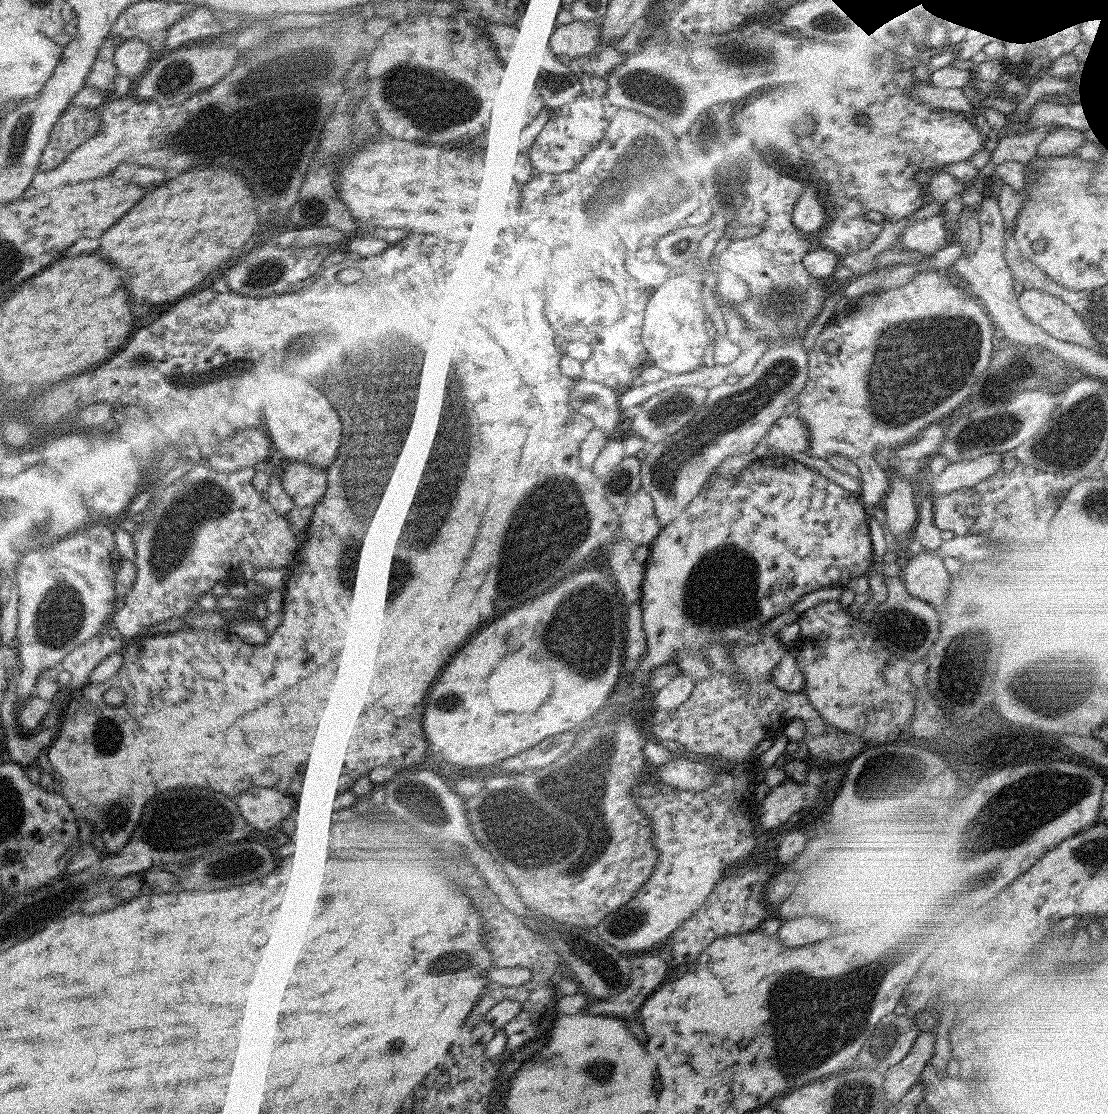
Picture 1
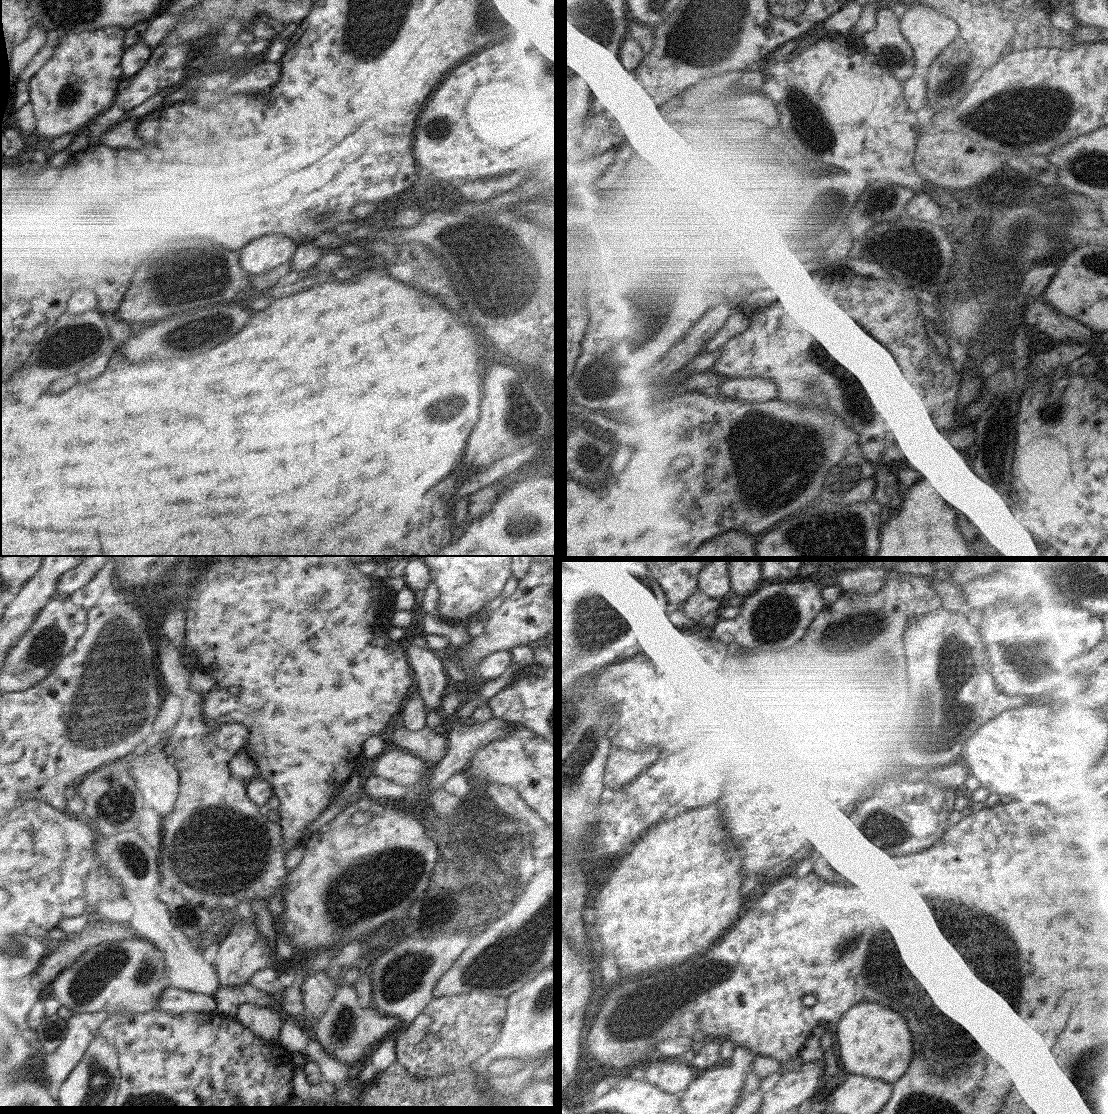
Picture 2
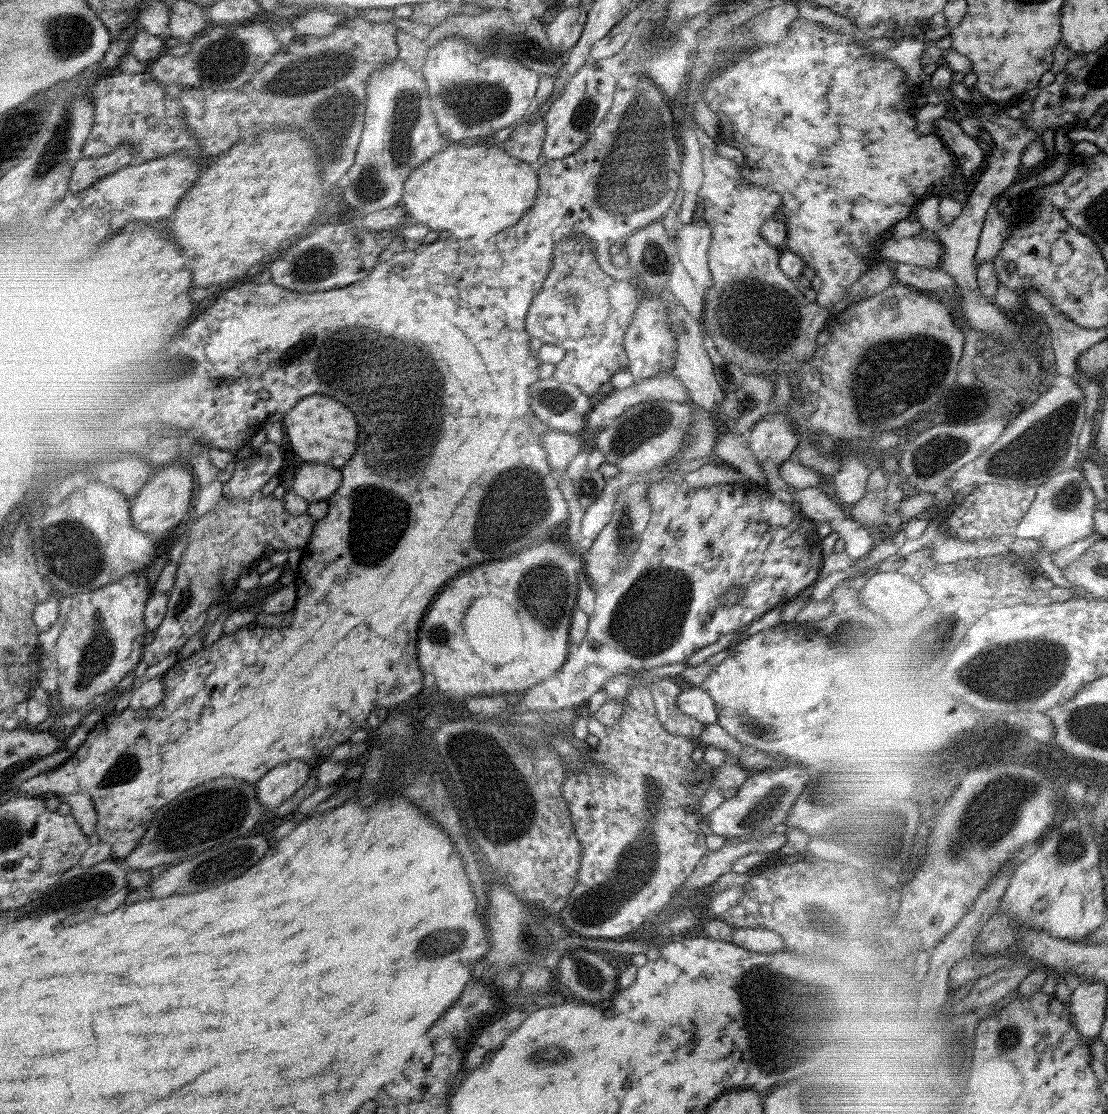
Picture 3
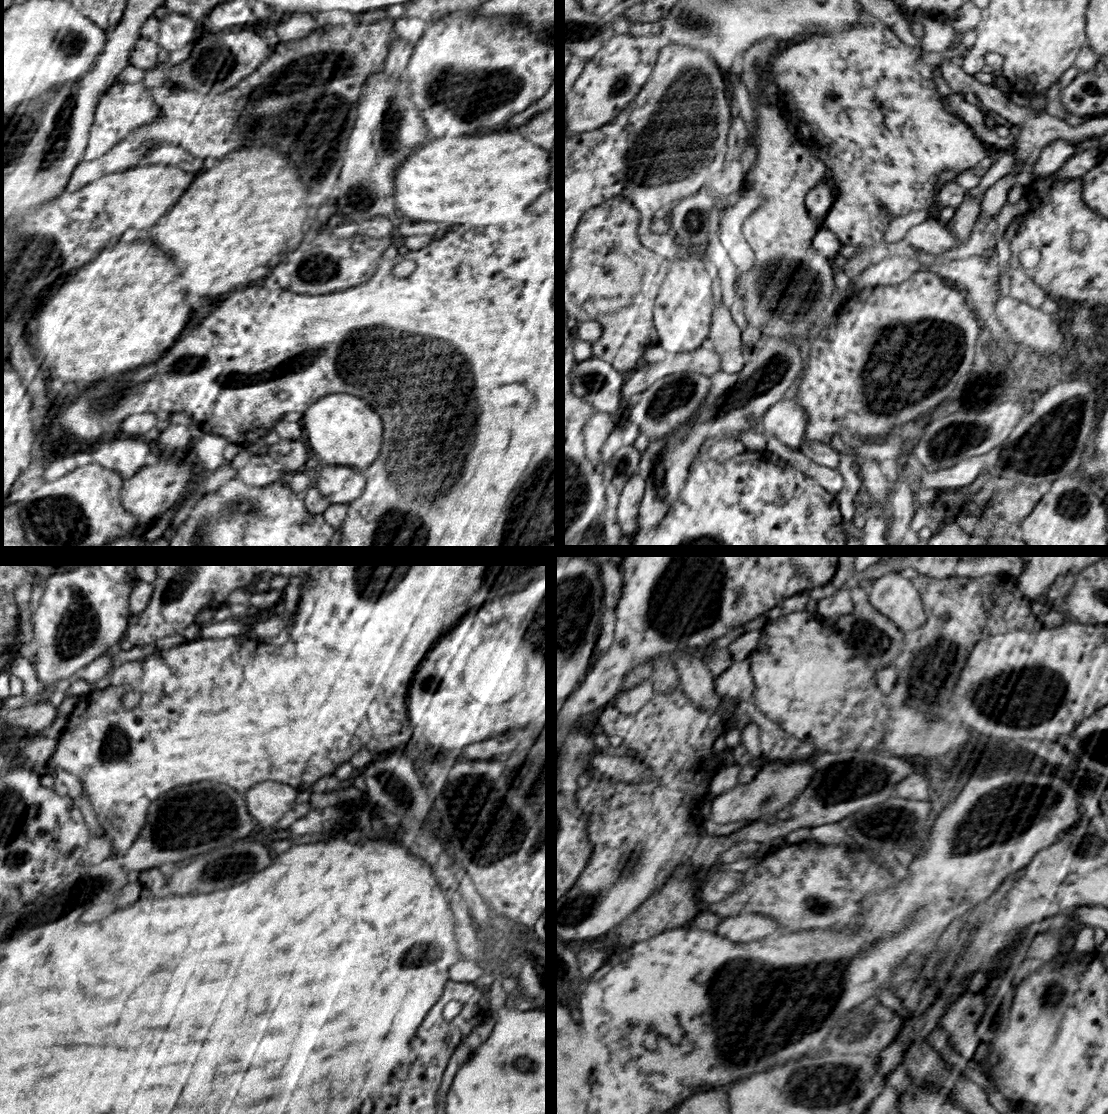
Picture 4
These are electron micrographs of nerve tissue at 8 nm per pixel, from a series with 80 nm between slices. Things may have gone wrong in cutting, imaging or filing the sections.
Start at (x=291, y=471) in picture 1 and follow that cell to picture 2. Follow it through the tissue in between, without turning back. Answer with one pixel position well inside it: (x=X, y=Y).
(x=859, y=1097)

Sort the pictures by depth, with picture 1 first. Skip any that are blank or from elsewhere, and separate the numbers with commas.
1, 4, 3, 2

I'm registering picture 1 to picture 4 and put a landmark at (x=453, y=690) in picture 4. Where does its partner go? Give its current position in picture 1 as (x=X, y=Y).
(x=476, y=707)

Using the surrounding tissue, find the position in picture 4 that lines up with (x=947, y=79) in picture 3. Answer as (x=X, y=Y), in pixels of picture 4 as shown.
(x=978, y=71)

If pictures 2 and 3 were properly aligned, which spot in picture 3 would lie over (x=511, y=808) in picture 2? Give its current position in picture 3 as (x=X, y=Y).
(x=1038, y=308)

